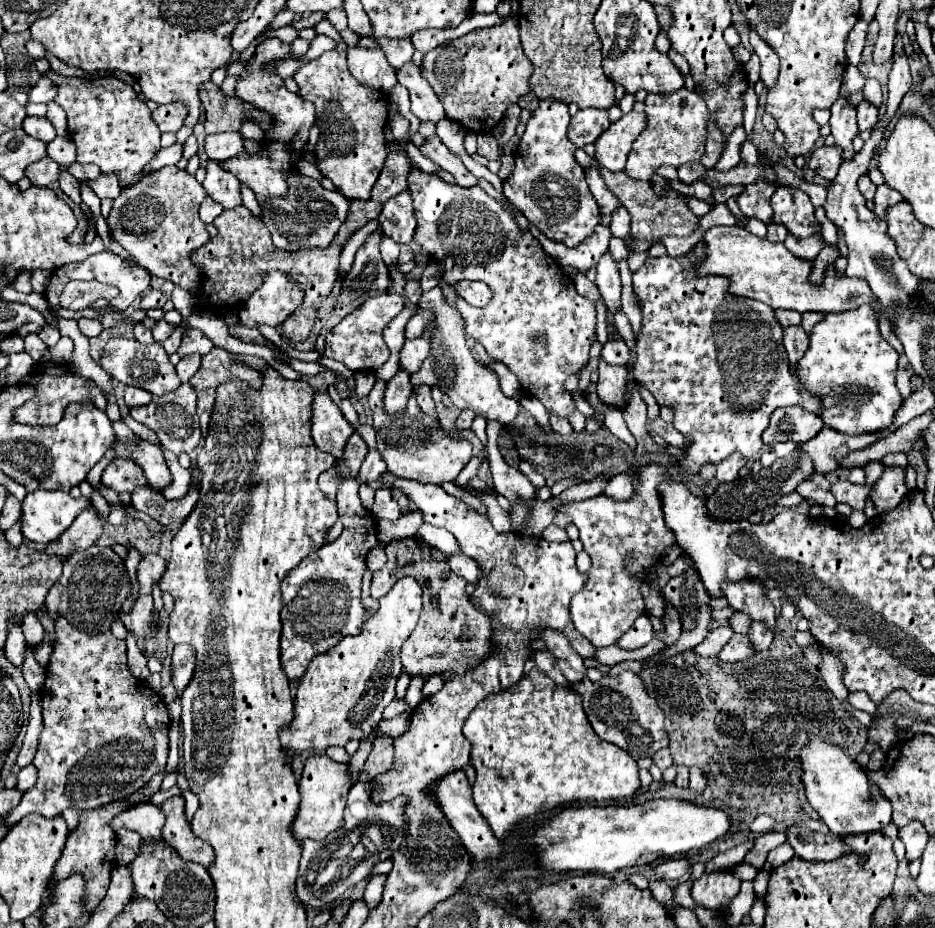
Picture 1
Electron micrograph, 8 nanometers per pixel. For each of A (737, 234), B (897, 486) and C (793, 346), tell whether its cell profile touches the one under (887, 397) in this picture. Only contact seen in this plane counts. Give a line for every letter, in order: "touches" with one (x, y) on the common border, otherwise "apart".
A: touches (851, 308)
B: apart
C: touches (803, 354)

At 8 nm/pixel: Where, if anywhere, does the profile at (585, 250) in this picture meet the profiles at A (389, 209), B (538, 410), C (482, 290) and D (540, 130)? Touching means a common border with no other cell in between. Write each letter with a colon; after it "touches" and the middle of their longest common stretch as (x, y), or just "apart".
A: apart
B: apart
C: apart
D: touches (557, 240)

